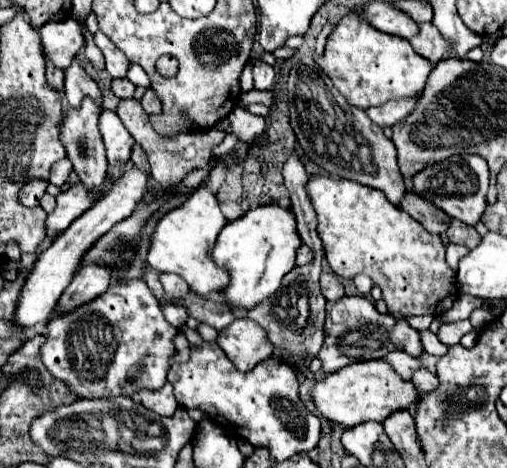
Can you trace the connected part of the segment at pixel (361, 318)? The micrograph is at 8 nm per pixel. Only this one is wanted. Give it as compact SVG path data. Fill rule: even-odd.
M344 297L342 301L328 301L324 333L326 339L318 359L322 361L326 373L340 371L342 367L352 363L382 359L390 351L404 351L414 357L420 357L424 353L424 347L420 343L420 333L414 327L410 327L406 319L396 319L390 313L380 315L366 297ZM338 303L344 305L344 317L334 317L334 309Z

